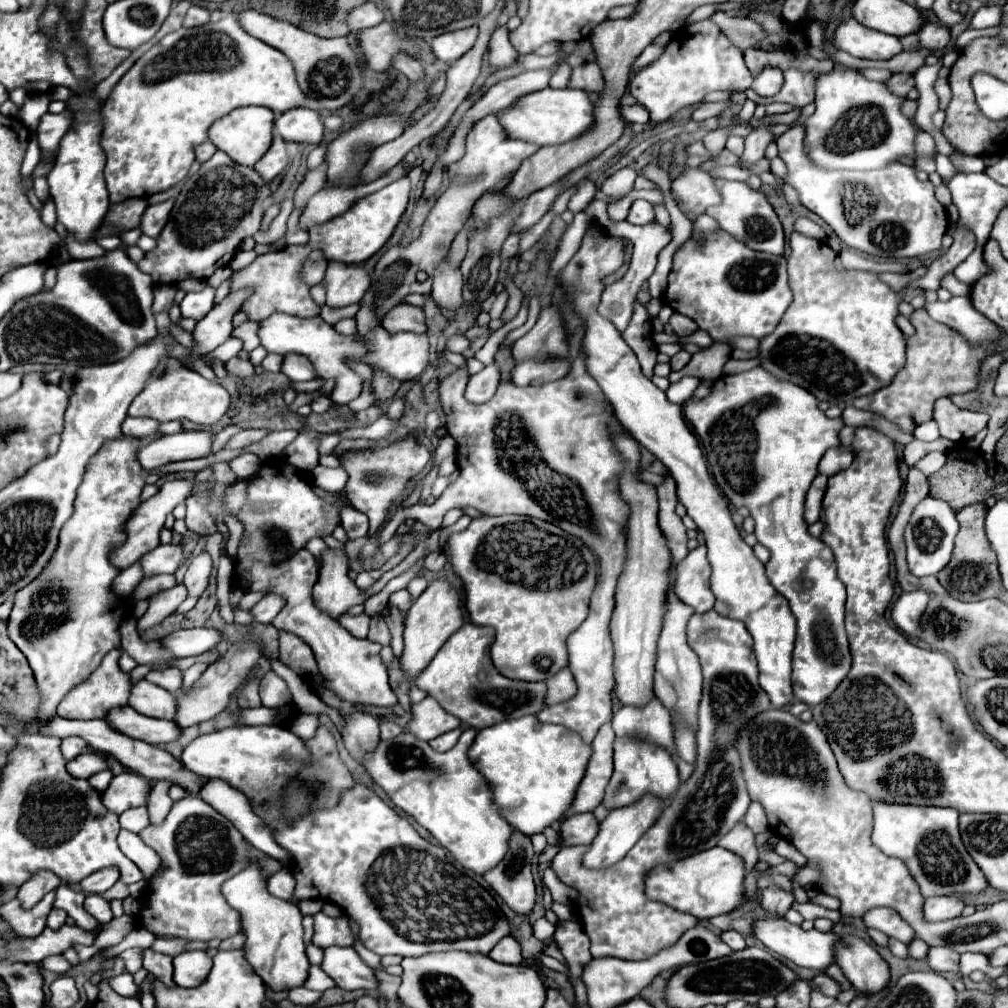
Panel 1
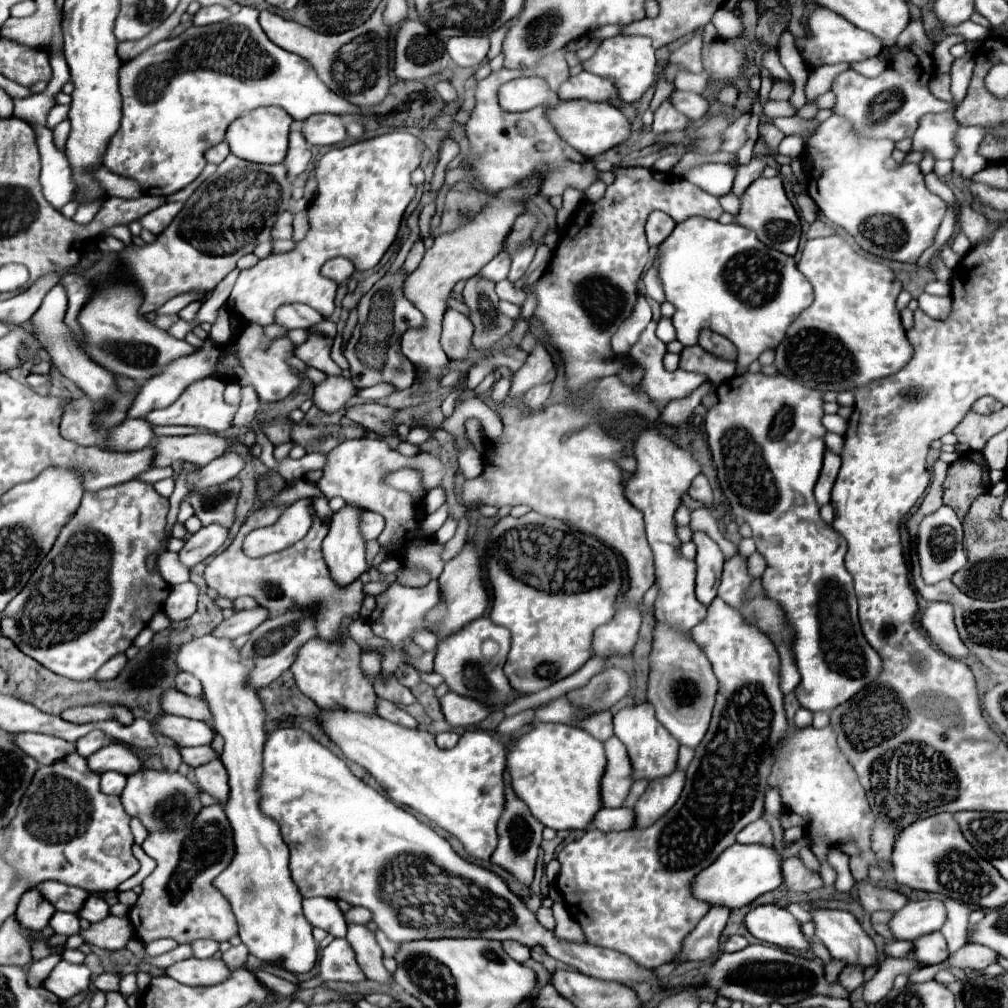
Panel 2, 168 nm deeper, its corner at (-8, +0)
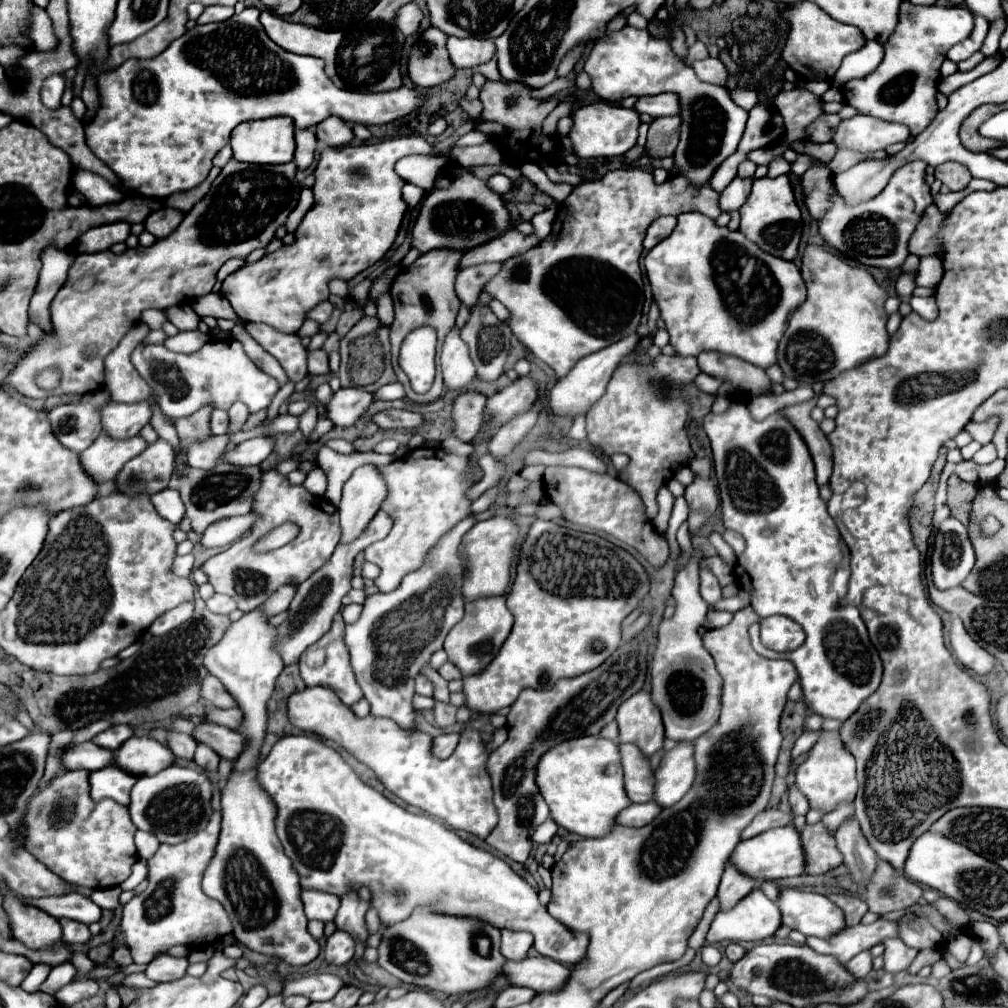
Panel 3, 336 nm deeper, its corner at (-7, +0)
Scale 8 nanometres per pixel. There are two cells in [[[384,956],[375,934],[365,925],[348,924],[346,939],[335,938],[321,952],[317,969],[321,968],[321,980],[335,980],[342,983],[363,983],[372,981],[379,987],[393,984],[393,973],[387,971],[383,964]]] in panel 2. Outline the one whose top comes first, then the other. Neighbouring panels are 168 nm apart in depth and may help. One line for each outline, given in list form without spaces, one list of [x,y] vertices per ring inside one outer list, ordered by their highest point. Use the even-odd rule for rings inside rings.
[[[348,924],[346,940],[355,951],[357,963],[368,981],[379,987],[393,984],[393,973],[383,964],[384,956],[375,934],[365,925]]]
[[[335,938],[321,952],[317,969],[321,968],[321,980],[342,983],[363,983],[366,976],[357,963],[355,951],[346,939]]]

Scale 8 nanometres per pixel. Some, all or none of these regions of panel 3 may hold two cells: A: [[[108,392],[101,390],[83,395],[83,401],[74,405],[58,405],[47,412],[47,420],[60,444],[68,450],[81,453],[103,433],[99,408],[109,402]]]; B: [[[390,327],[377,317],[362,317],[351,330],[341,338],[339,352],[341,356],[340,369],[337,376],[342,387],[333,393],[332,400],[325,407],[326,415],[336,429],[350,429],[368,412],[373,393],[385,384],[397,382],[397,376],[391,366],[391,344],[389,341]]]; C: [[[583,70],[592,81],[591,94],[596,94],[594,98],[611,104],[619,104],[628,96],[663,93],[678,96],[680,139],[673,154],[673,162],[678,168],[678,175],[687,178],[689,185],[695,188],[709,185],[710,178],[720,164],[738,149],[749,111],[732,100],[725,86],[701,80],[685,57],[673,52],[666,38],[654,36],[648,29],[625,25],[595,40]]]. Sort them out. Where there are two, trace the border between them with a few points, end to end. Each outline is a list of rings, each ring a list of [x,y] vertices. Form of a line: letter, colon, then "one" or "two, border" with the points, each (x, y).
A: one
B: two, border (342, 387), (354, 386), (372, 393)
C: one

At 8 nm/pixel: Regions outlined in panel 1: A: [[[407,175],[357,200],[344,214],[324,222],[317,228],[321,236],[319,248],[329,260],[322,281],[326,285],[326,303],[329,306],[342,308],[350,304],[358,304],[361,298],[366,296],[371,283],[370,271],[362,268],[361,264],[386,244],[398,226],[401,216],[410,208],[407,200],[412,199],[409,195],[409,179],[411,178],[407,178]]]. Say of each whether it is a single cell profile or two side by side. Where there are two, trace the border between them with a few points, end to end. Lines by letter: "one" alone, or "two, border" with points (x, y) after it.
A: two, border (329, 260), (345, 263), (360, 265)

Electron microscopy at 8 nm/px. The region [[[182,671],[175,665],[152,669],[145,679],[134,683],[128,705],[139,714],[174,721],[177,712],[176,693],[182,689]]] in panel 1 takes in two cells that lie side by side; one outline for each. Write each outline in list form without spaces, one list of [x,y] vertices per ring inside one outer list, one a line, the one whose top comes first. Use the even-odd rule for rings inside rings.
[[[175,665],[163,666],[160,669],[152,669],[145,675],[145,679],[154,682],[157,686],[165,688],[168,692],[178,693],[182,689],[182,671]]]
[[[142,679],[134,683],[128,705],[139,714],[174,721],[178,702],[176,693],[168,692],[154,682]]]

